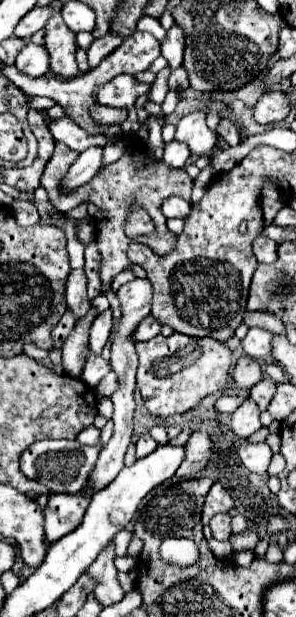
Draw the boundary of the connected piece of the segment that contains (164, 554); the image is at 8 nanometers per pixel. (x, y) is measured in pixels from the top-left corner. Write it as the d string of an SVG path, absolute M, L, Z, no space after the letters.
M168 536L164 538L160 546L161 558L167 563L180 568L194 566L198 562L196 546L187 538Z

